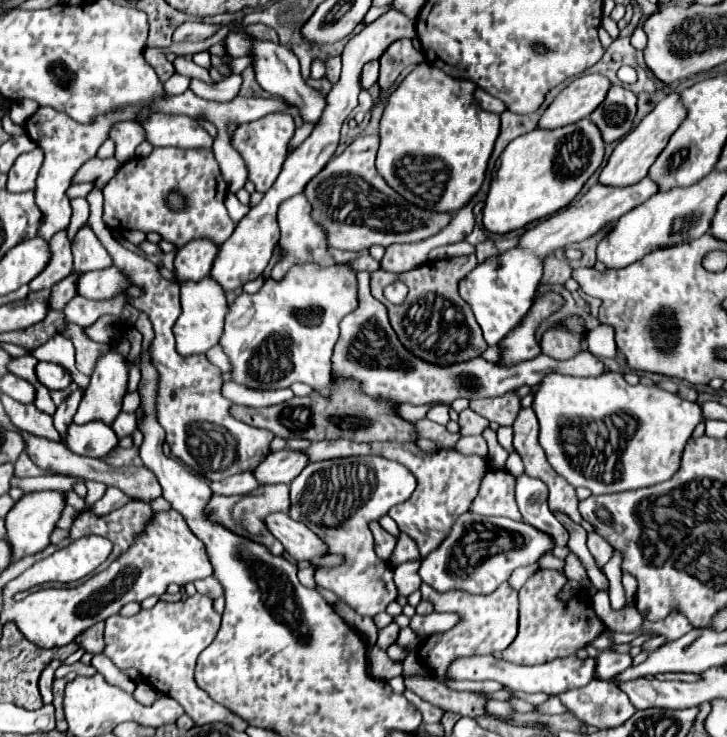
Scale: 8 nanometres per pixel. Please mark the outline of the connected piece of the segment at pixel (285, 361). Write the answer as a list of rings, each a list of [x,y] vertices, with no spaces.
[[[346,265],[292,267],[286,279],[268,279],[258,293],[240,293],[226,315],[220,347],[230,359],[232,381],[250,389],[284,389],[300,381],[330,395],[330,357],[338,323],[358,307],[356,273]]]

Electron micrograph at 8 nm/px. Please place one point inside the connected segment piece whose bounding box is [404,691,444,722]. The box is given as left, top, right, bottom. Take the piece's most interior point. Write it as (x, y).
(430, 713)

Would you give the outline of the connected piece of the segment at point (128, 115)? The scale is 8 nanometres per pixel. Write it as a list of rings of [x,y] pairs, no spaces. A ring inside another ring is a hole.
[[[128,105],[128,107],[122,107],[114,113],[108,113],[108,115],[100,115],[94,123],[88,123],[88,125],[82,125],[82,123],[76,123],[74,119],[70,119],[68,115],[64,113],[58,113],[50,107],[40,107],[24,125],[26,129],[26,135],[30,135],[32,141],[36,141],[36,145],[42,147],[44,151],[44,165],[38,173],[38,179],[36,179],[36,205],[40,207],[42,215],[44,215],[44,223],[40,225],[38,229],[38,235],[42,239],[50,239],[54,233],[66,229],[70,225],[70,215],[72,215],[72,207],[70,207],[70,201],[68,197],[64,195],[64,191],[68,189],[70,185],[70,179],[74,177],[74,173],[88,161],[96,155],[98,147],[108,139],[108,131],[114,123],[118,121],[132,121],[136,119],[138,115],[138,109],[136,105]]]

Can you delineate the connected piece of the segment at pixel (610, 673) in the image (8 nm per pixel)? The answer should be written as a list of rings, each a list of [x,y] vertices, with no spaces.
[[[602,651],[598,655],[596,663],[596,677],[598,679],[612,679],[620,671],[632,665],[632,655],[630,653],[614,653],[614,651]]]

